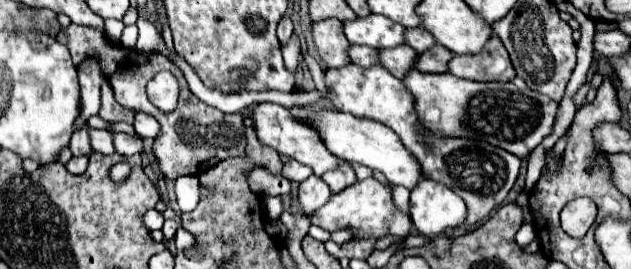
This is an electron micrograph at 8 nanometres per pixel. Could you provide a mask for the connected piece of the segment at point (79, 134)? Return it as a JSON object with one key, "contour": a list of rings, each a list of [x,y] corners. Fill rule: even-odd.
{"contour":[[[87,124],[73,134],[69,150],[73,152],[73,156],[81,156],[81,154],[87,154],[87,156],[89,156],[89,154],[93,152],[91,142],[89,142],[89,126],[87,126]]]}

